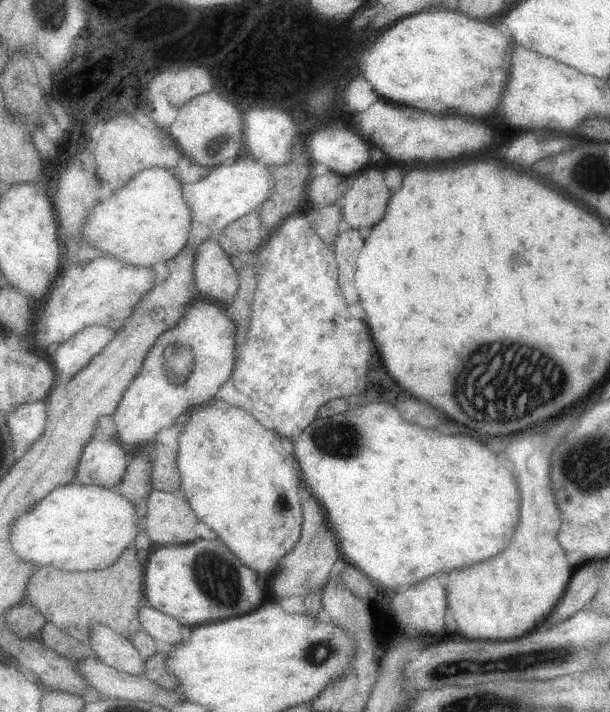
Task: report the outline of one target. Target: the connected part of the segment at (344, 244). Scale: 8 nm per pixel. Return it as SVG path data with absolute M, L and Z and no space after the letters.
M343 228L343 232L337 238L337 260L341 264L341 288L345 292L345 298L351 304L359 304L359 294L357 294L357 286L355 286L355 272L357 272L357 258L359 252L365 248L367 240L365 240L365 232L363 230L351 230L351 228Z

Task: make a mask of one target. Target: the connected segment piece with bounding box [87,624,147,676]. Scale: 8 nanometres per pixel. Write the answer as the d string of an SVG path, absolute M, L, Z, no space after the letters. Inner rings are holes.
M105 624L95 626L93 632L87 636L87 644L93 648L99 660L107 662L119 672L131 674L131 676L147 674L147 660L141 656L133 640L119 634L111 626L105 626Z

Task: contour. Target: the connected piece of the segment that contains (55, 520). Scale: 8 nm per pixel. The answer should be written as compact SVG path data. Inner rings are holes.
M75 482L73 486L53 490L13 526L13 546L17 554L35 564L37 570L53 566L65 572L99 572L115 566L125 550L135 546L143 530L137 504L123 492Z

